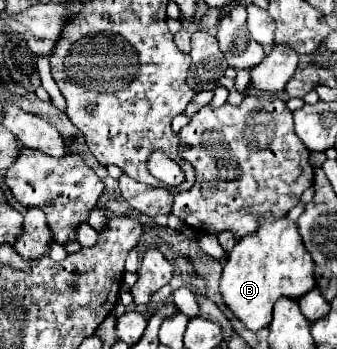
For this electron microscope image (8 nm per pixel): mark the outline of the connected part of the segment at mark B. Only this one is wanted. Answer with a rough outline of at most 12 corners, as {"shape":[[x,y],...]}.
{"shape":[[287,215],[229,251],[223,301],[251,331],[315,285]]}

